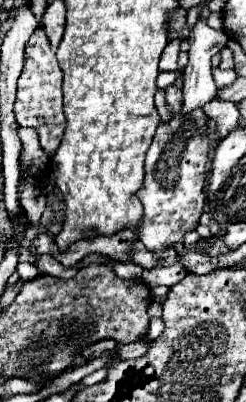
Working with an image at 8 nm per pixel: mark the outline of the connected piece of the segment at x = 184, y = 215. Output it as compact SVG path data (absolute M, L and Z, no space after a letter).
M176 86L166 88L166 102L174 118L158 126L152 146L148 148L146 154L144 184L136 192L144 206L144 216L138 226L138 240L150 252L162 256L160 266L174 264L178 256L178 252L174 248L166 248L166 244L182 240L186 232L196 230L198 226L204 208L204 184L208 178L206 164L208 164L208 148L210 148L210 134L204 134L206 114L202 110L194 110L182 116L180 114L182 90Z

